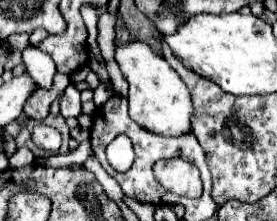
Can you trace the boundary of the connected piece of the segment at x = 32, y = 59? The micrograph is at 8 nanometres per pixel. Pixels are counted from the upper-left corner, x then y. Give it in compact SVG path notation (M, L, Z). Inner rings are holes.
M28 45L22 51L22 63L26 65L26 73L38 83L38 87L44 87L44 89L52 87L56 65L54 65L50 55L40 51L38 47Z

